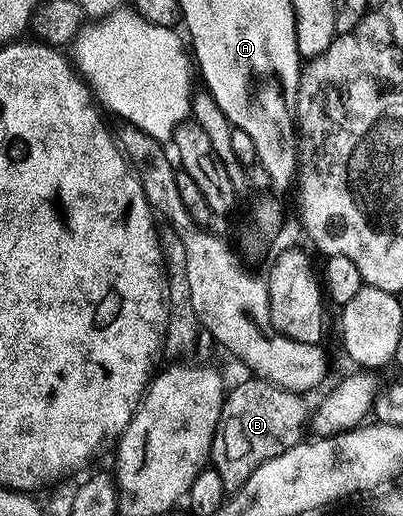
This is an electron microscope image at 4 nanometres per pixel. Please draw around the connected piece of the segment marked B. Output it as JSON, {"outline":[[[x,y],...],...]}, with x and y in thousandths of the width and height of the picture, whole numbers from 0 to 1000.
{"outline":[[[618,731],[610,742],[571,756],[548,789],[548,812],[538,818],[529,849],[526,911],[553,924],[561,953],[593,946],[658,893],[712,878],[737,859],[749,857],[747,833],[762,828],[762,797],[749,767],[730,758],[685,750],[658,734]]]}

